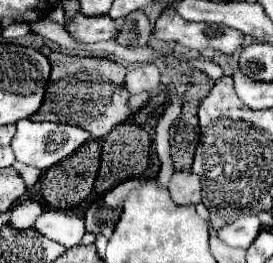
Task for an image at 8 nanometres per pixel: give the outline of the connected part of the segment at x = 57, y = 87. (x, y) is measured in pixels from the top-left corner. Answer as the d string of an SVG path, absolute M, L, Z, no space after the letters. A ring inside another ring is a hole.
M41 47L39 51L51 63L51 77L47 81L43 105L37 113L29 117L31 121L57 121L77 125L89 131L93 139L99 139L131 115L127 107L129 93L125 93L123 87L127 75L127 69L123 65L99 57L71 57L57 51L49 51L47 47Z

